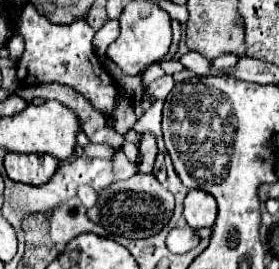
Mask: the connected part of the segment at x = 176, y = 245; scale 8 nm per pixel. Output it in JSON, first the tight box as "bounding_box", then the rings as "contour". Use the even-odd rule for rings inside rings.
{"bounding_box":[167,225,199,253],"contour":[[[189,225],[175,227],[167,235],[167,247],[171,253],[187,253],[193,247],[197,247],[197,243],[199,243],[199,237],[197,237],[195,229],[191,229]]]}

